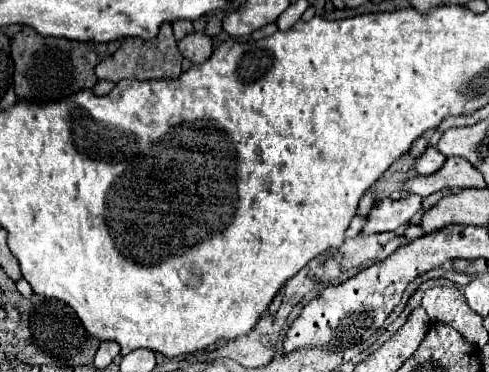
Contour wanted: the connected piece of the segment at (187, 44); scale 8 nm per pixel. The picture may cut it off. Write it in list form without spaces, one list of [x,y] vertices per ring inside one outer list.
[[[199,32],[185,36],[183,40],[177,42],[177,46],[179,46],[181,56],[187,58],[187,60],[191,60],[193,64],[205,62],[211,56],[211,52],[213,52],[211,38],[205,36],[205,34],[199,34]]]

